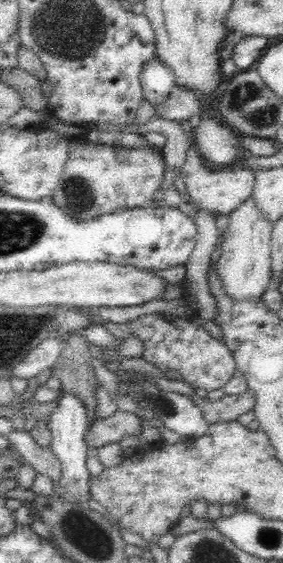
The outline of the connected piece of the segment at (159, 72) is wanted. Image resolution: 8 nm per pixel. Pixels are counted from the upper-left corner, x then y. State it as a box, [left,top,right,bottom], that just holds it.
[140,55,175,106]

